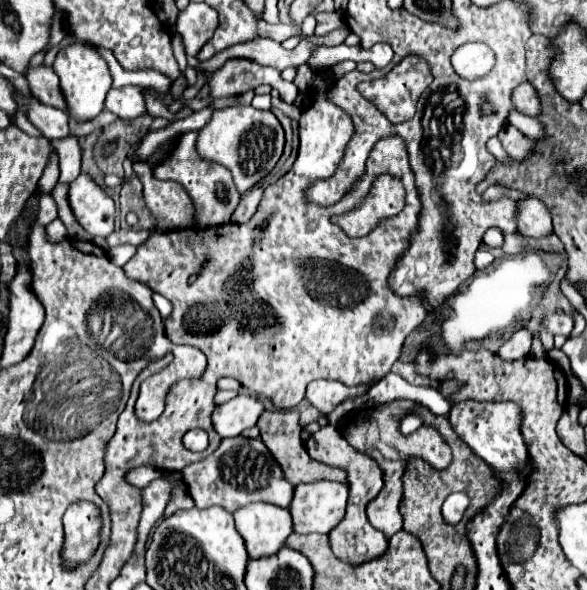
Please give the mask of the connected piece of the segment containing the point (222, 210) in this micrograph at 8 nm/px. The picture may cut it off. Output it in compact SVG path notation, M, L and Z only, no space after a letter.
M184 132L180 136L176 136L170 142L172 146L166 150L164 158L160 162L156 162L152 174L158 180L174 180L184 186L184 190L188 192L188 196L192 198L194 208L196 208L196 224L194 224L196 228L222 226L222 224L230 222L230 216L240 202L240 192L236 190L228 168L220 166L218 162L202 160L198 156L195 146L197 136L197 132Z

